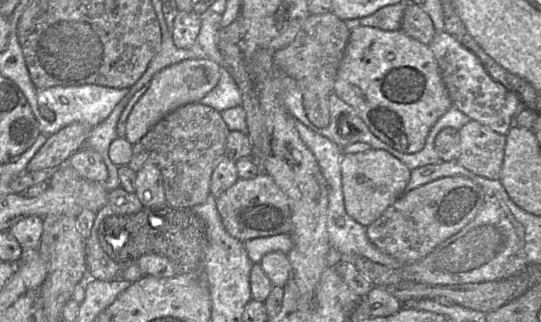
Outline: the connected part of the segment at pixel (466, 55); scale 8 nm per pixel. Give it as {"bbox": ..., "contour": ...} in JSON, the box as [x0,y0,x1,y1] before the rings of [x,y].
{"bbox":[430,31,521,136],"contour":[[[445,31],[436,33],[430,49],[438,63],[452,105],[470,119],[506,136],[511,128],[511,119],[515,116],[518,104],[521,103],[519,96],[493,80],[477,56]]]}

